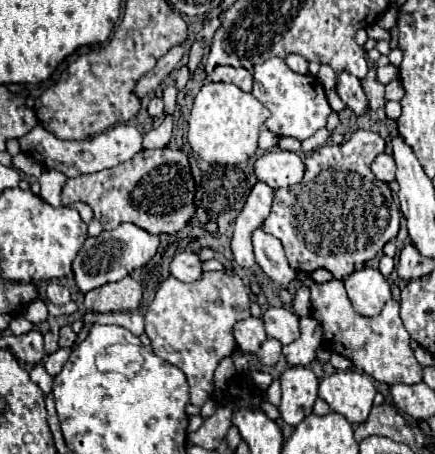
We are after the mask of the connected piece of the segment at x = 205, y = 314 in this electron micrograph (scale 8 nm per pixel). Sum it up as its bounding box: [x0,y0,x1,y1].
[145,272,251,416]

